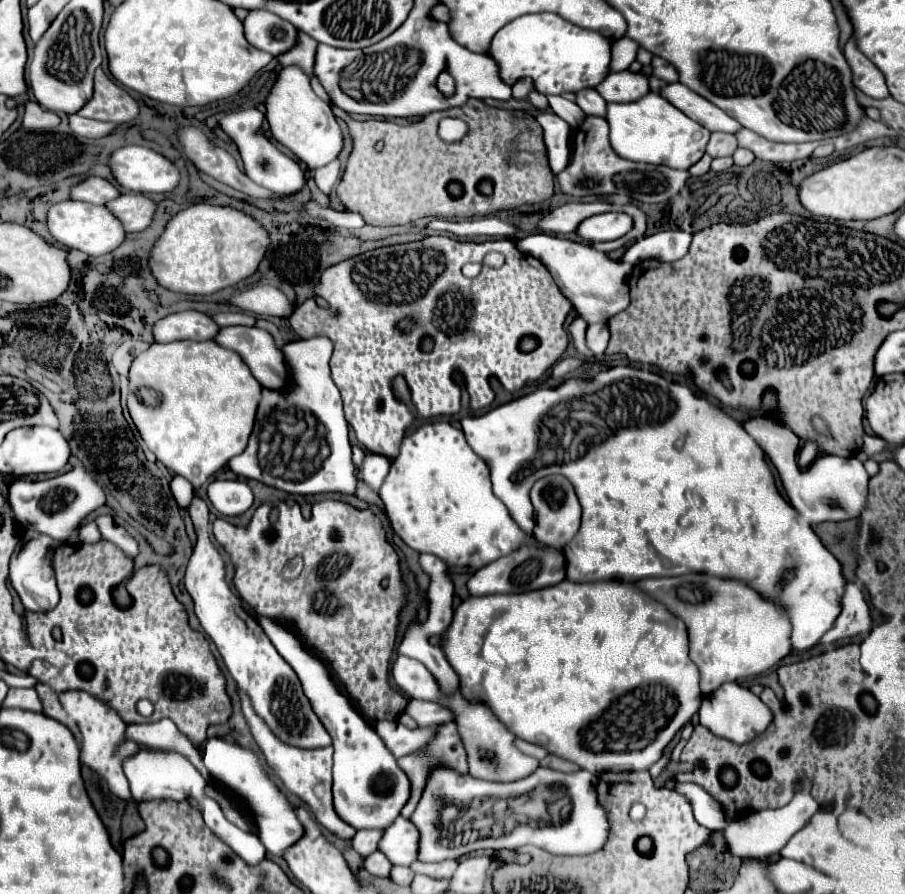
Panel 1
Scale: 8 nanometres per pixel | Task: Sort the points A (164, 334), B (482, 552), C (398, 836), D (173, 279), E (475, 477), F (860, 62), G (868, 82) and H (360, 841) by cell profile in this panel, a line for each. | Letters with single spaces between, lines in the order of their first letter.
A
B E
C
D
F G
H

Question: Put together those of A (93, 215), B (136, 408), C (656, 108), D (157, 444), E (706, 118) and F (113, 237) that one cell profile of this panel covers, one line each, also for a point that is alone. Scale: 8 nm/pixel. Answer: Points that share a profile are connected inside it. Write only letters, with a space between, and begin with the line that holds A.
A F
B D
C
E

